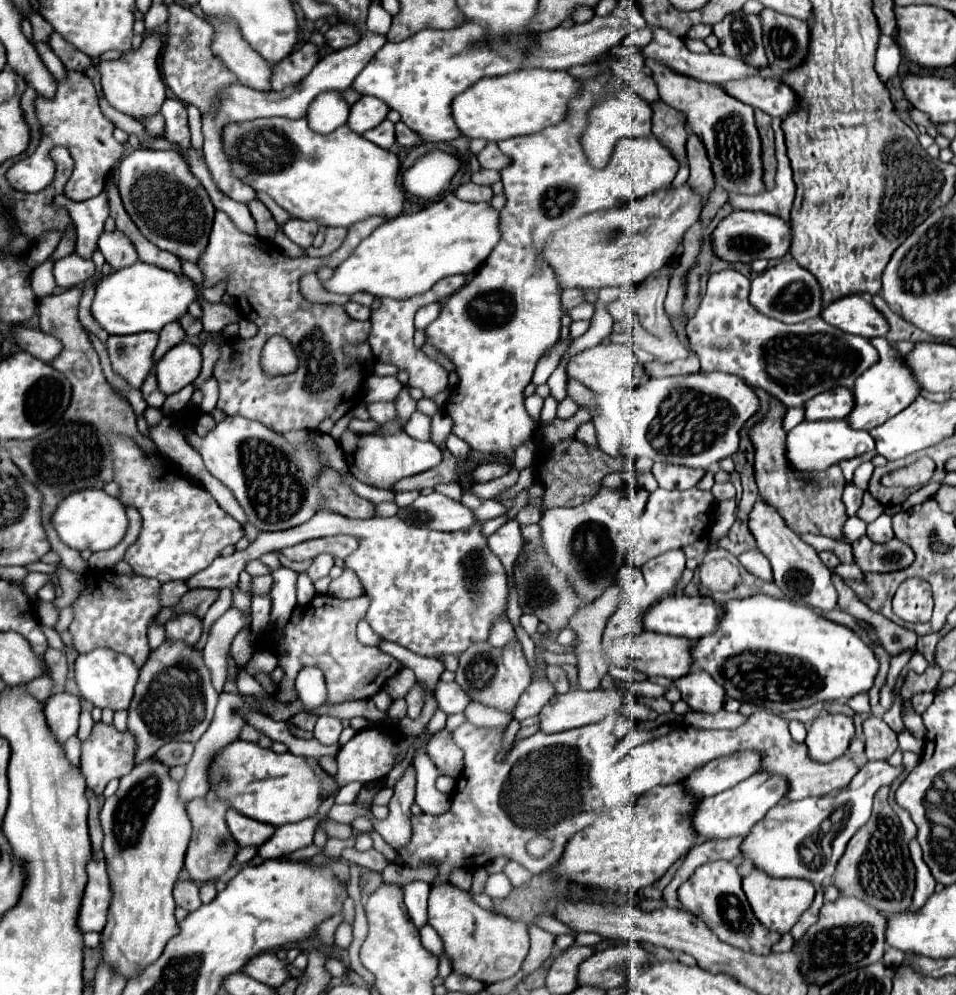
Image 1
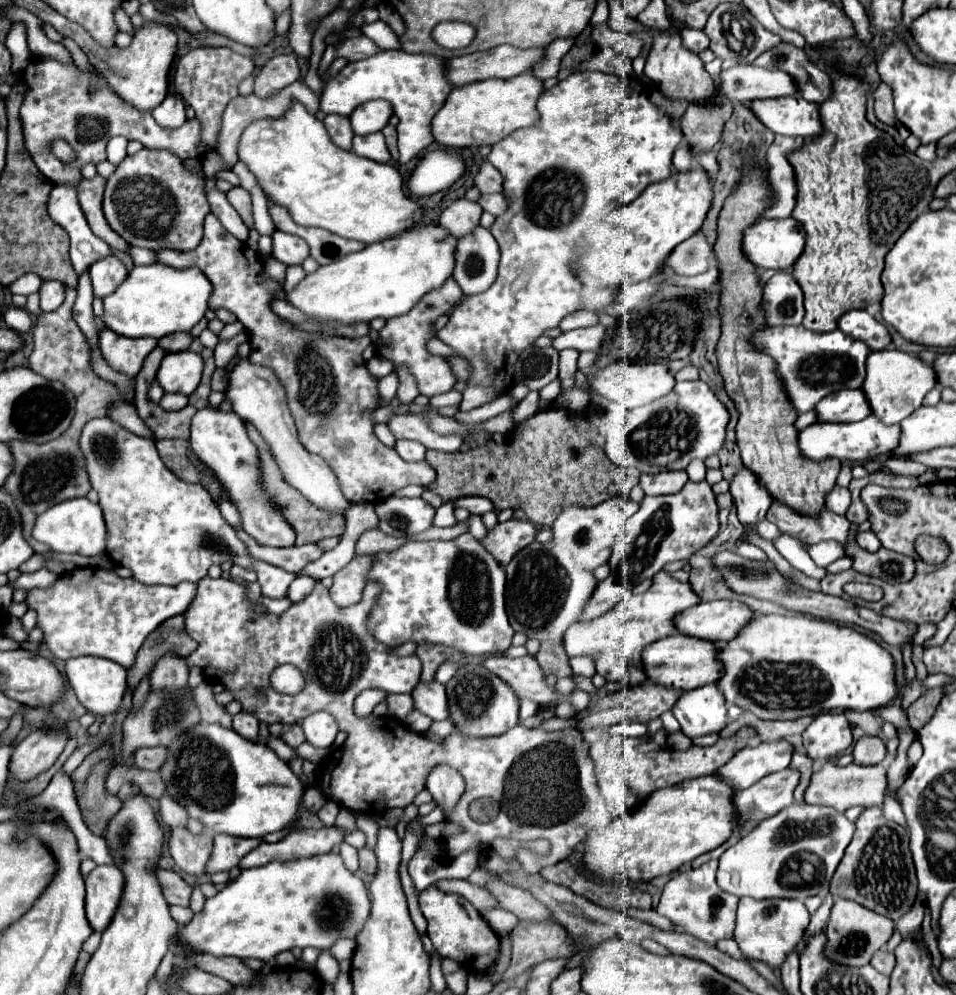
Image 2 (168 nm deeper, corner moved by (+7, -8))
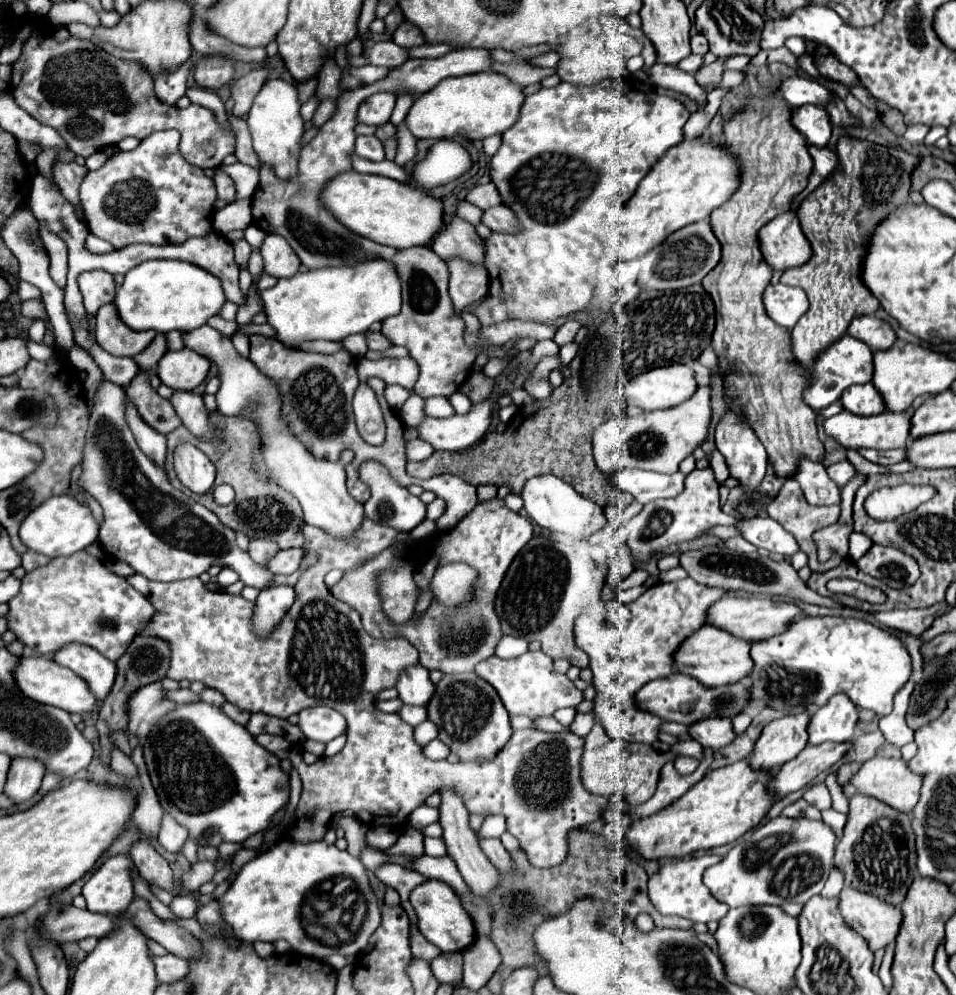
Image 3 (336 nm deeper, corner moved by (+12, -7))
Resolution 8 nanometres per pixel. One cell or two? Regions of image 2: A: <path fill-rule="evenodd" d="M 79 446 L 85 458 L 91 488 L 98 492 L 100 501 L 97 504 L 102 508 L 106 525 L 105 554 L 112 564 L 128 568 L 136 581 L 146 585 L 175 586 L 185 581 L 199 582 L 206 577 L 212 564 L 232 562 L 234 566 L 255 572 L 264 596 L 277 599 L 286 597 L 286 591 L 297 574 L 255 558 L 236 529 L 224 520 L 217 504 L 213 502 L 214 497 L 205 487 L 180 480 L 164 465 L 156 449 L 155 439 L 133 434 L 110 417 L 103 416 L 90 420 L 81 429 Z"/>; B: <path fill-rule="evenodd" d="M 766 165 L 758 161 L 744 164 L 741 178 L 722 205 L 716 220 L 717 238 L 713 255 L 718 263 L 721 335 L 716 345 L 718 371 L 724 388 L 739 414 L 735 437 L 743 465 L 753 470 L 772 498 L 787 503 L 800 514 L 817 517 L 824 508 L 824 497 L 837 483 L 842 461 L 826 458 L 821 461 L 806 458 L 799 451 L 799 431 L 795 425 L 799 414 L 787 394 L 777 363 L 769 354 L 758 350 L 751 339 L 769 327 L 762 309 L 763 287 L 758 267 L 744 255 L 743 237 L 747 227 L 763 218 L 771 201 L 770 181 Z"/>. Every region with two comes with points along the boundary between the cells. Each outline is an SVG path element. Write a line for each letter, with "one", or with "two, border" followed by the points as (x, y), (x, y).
A: one
B: one

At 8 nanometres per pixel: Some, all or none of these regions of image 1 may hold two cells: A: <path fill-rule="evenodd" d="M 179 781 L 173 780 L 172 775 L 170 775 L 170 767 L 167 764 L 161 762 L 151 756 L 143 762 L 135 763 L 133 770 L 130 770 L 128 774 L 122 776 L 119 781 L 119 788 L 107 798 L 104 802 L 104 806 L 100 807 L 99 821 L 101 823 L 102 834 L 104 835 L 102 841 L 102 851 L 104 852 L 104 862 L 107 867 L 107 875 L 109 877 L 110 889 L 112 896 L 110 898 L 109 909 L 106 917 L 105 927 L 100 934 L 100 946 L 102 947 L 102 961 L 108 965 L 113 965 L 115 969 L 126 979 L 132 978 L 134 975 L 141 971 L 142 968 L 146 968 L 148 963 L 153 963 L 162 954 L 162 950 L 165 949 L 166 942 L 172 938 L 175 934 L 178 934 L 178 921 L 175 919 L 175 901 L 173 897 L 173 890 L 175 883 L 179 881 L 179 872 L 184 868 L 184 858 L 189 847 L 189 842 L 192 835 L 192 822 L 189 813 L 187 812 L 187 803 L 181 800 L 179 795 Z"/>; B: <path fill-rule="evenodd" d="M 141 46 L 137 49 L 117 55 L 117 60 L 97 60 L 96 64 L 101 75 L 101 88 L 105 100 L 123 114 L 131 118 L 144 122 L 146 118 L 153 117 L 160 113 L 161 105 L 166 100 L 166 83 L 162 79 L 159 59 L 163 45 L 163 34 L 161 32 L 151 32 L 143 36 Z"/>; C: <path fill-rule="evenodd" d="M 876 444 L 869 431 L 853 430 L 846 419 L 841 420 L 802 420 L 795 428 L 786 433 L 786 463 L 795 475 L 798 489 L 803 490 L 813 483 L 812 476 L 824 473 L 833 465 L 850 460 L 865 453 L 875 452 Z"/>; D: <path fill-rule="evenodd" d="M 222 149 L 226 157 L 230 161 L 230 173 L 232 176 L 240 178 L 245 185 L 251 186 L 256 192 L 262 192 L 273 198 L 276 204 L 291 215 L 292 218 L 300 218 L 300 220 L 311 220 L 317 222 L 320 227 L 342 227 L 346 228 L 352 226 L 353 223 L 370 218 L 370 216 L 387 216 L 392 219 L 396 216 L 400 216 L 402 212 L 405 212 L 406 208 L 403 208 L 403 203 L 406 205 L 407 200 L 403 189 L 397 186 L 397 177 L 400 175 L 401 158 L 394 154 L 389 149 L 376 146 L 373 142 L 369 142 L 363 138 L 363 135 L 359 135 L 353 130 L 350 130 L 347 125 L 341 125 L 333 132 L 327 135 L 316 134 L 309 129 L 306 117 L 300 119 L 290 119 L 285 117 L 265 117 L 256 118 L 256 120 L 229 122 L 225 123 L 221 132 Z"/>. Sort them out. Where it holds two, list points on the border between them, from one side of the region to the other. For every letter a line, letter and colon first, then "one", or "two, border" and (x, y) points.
A: one
B: one
C: one
D: one

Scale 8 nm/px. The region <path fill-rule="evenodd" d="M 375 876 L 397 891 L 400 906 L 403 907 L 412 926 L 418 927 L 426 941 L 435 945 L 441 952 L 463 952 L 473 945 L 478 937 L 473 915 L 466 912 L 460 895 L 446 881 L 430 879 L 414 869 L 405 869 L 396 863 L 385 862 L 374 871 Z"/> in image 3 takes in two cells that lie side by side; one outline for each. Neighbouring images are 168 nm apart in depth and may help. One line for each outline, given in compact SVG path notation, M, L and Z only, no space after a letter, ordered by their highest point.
M385 862L383 865L374 871L375 876L385 884L397 891L400 897L400 906L403 907L405 913L409 918L409 922L412 926L416 926L418 918L416 911L410 902L410 893L413 889L417 888L418 885L425 884L430 881L430 878L423 876L421 872L415 871L414 869L405 869L401 865L396 863Z
M430 879L425 884L418 885L410 893L410 902L419 920L416 927L425 940L435 945L441 952L463 952L465 949L469 949L469 946L473 945L474 940L478 937L473 915L466 912L460 895L446 881Z

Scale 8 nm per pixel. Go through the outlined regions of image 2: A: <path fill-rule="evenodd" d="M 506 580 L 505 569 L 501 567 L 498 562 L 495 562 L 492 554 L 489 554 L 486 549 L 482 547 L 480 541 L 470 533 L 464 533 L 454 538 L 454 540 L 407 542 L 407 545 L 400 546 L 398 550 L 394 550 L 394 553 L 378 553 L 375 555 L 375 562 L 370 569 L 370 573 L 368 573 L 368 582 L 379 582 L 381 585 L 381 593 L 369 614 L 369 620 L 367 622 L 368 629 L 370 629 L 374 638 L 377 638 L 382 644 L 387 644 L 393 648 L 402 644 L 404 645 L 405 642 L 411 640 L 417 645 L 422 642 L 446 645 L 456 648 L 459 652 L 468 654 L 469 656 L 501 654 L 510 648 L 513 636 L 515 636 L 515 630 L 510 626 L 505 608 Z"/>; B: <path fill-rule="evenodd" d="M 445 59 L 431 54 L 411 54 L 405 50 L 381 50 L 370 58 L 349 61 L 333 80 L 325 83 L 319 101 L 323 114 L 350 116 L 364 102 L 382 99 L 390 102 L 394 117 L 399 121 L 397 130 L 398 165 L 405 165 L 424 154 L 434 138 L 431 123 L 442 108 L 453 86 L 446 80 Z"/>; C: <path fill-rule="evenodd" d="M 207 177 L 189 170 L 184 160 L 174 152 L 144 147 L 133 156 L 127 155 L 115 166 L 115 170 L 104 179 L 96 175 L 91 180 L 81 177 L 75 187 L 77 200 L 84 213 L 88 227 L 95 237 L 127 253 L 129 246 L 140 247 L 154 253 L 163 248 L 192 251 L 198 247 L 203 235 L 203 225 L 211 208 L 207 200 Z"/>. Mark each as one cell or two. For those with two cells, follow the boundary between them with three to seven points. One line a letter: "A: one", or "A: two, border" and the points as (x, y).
A: one
B: one
C: two, border (106, 179), (102, 190), (101, 212), (105, 222), (129, 245)

